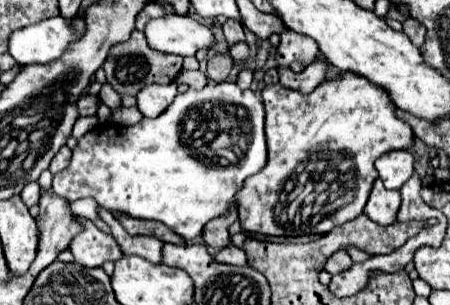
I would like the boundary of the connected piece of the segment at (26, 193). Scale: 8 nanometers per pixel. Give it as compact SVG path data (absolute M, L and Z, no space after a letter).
M31 181L31 183L27 183L27 187L23 189L23 193L21 193L21 199L23 199L23 203L27 205L27 207L33 207L33 205L37 205L37 201L39 201L39 183L37 181Z

